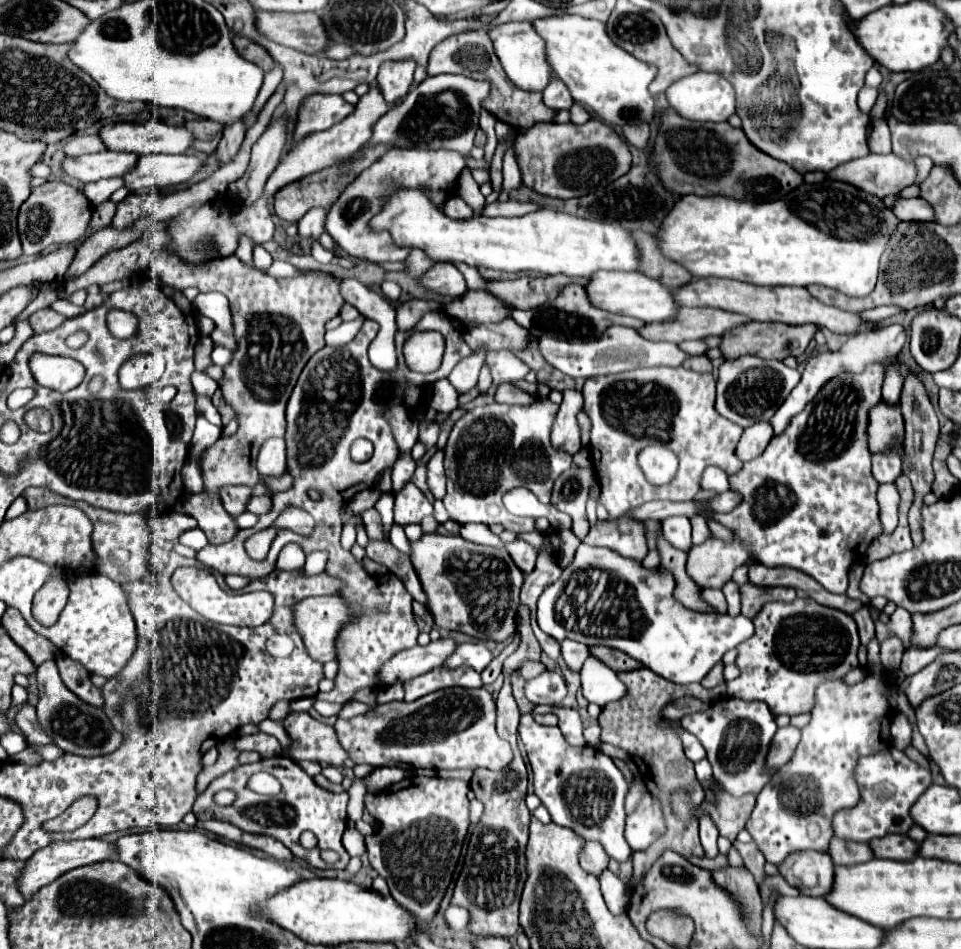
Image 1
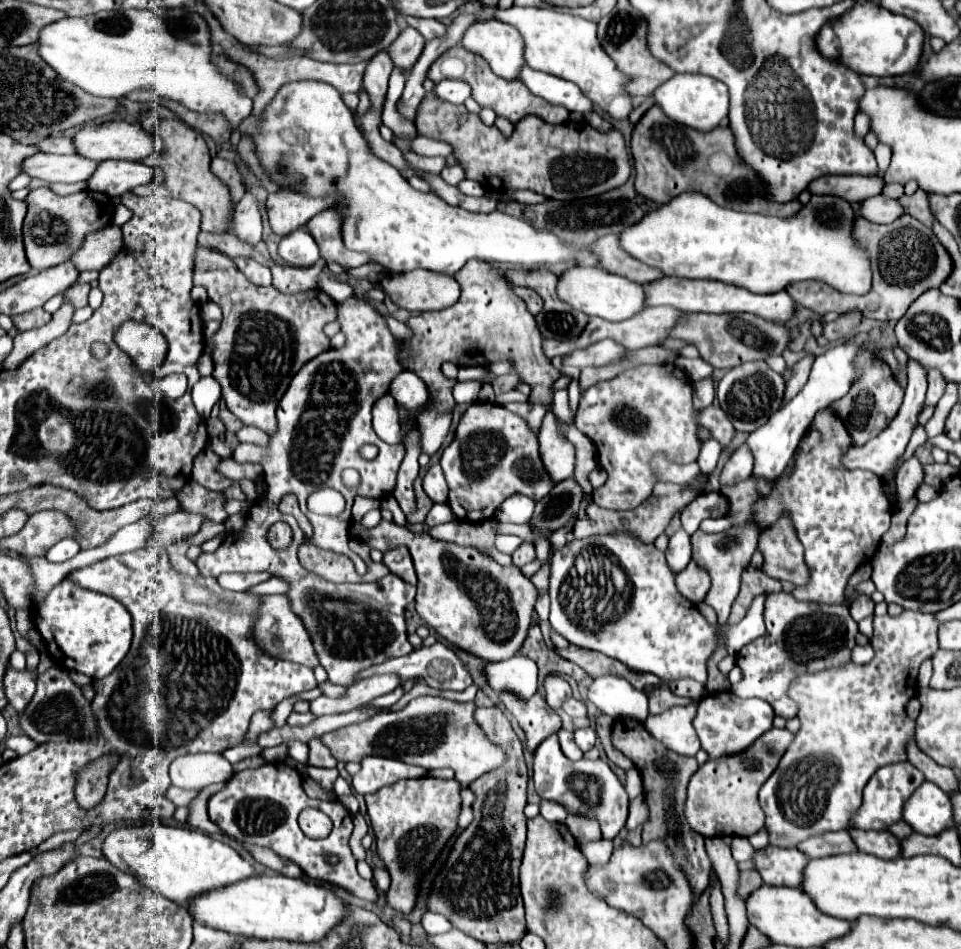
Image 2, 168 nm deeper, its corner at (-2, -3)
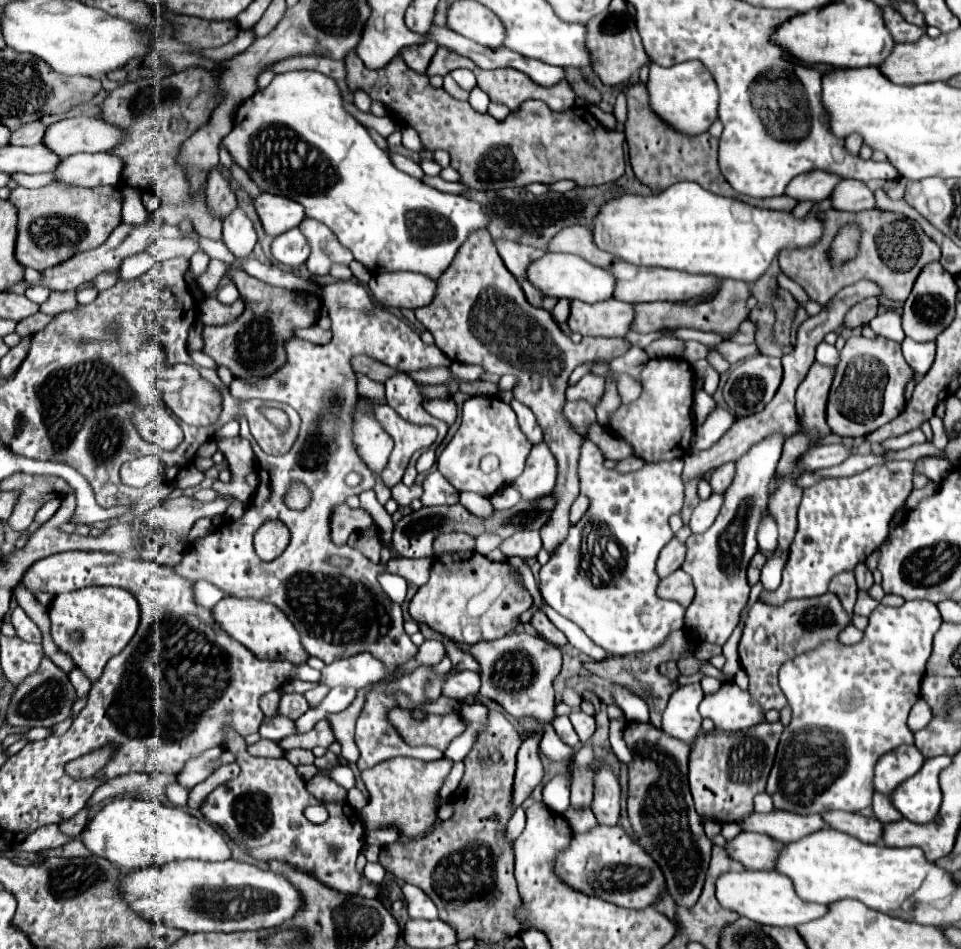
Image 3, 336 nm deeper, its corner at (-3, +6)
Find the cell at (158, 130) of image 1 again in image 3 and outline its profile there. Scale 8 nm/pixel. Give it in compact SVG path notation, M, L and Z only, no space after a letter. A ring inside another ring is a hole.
M66 118L50 124L42 144L60 158L78 152L108 152L122 142L122 130L100 118Z

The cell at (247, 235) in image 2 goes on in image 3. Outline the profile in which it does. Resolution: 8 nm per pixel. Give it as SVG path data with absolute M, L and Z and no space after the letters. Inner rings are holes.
M234 210L226 220L224 220L224 230L222 230L222 242L224 246L234 254L236 260L244 260L250 256L254 244L256 244L256 230L248 216L242 210Z

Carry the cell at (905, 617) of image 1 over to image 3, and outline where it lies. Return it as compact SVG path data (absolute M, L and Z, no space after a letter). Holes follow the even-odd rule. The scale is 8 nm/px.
M910 600L904 602L900 608L888 608L888 606L878 606L872 614L870 614L870 624L864 630L864 636L858 644L846 646L838 640L826 640L820 646L816 646L814 650L808 650L792 660L788 660L786 664L782 664L778 680L780 680L780 688L784 692L784 696L788 698L788 704L792 708L792 720L788 726L784 726L784 732L780 736L780 744L778 744L778 754L776 754L776 762L774 768L770 772L768 778L768 786L766 792L772 796L774 806L782 808L782 810L790 810L796 814L822 814L824 810L846 810L846 812L860 812L862 808L872 806L872 794L874 794L874 766L878 762L878 758L894 748L898 748L900 744L914 744L914 734L910 732L906 720L908 720L908 712L910 708L916 704L916 700L920 698L920 682L924 676L924 666L926 660L932 652L932 638L938 632L942 624L942 616L936 608L934 602L928 600Z

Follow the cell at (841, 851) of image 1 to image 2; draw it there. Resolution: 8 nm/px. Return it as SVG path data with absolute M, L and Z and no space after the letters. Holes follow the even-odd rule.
M841 829L841 831L823 833L821 837L803 841L803 845L797 845L797 849L801 849L811 859L821 859L821 857L831 857L831 855L853 853L853 851L857 851L857 845L849 837L849 833L845 829Z

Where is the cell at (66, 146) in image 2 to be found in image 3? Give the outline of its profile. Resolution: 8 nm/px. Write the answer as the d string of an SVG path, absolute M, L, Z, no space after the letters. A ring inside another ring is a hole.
M42 122L24 124L24 126L20 126L18 130L14 130L10 134L10 144L14 144L14 146L34 146L34 144L40 144L44 130L46 130L46 126Z

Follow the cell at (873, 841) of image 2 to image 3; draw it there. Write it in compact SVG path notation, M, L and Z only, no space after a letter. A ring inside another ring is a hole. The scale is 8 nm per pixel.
M822 812L822 820L840 832L846 832L866 844L882 844L882 822L876 818L864 818L860 814L850 814L850 812Z

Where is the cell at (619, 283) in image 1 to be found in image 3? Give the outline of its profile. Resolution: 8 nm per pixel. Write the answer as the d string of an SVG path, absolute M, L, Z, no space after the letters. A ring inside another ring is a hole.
M546 252L542 258L530 262L524 278L530 284L534 284L534 288L538 288L542 294L554 296L554 298L568 298L568 300L578 298L578 300L586 300L586 302L598 302L598 300L612 298L612 292L614 292L614 278L610 276L608 270L592 266L574 254Z

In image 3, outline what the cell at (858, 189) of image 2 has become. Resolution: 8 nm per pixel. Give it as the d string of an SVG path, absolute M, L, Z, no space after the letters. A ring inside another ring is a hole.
M814 170L814 172L806 172L790 180L784 194L794 198L796 202L804 202L804 200L822 202L830 196L830 192L834 190L838 182L840 182L838 176L822 172L822 170Z

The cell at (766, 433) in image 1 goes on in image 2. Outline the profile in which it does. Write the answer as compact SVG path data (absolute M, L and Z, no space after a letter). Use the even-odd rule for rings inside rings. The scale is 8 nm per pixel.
M741 443L727 459L721 471L721 485L733 485L753 473L753 453L747 443Z

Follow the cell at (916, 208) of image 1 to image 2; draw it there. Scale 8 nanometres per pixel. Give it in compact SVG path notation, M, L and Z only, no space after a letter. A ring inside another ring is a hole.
M881 195L881 197L869 197L869 201L863 201L861 215L873 223L893 223L895 219L905 215L905 209L897 199L889 199Z

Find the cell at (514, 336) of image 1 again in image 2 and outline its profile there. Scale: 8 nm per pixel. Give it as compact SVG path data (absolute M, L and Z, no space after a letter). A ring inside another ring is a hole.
M649 307L645 313L641 313L641 317L631 317L629 321L619 321L619 323L613 323L613 321L605 321L601 317L593 317L585 329L585 333L581 333L581 337L577 341L545 341L543 343L543 349L549 357L561 357L563 353L569 353L569 349L583 349L585 345L591 345L593 341L599 341L599 339L605 339L605 337L613 337L615 341L621 341L621 345L625 345L627 349L641 349L641 347L653 347L653 345L663 345L667 339L669 339L669 331L673 331L681 319L685 319L689 313L685 311L679 311L675 307Z

